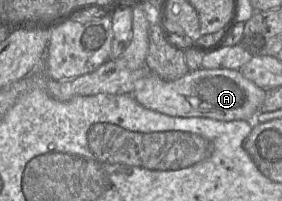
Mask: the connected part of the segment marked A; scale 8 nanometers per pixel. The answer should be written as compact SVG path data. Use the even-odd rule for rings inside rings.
M201 68L173 81L149 73L137 82L132 96L142 106L172 117L255 121L266 91L245 78L239 70Z

